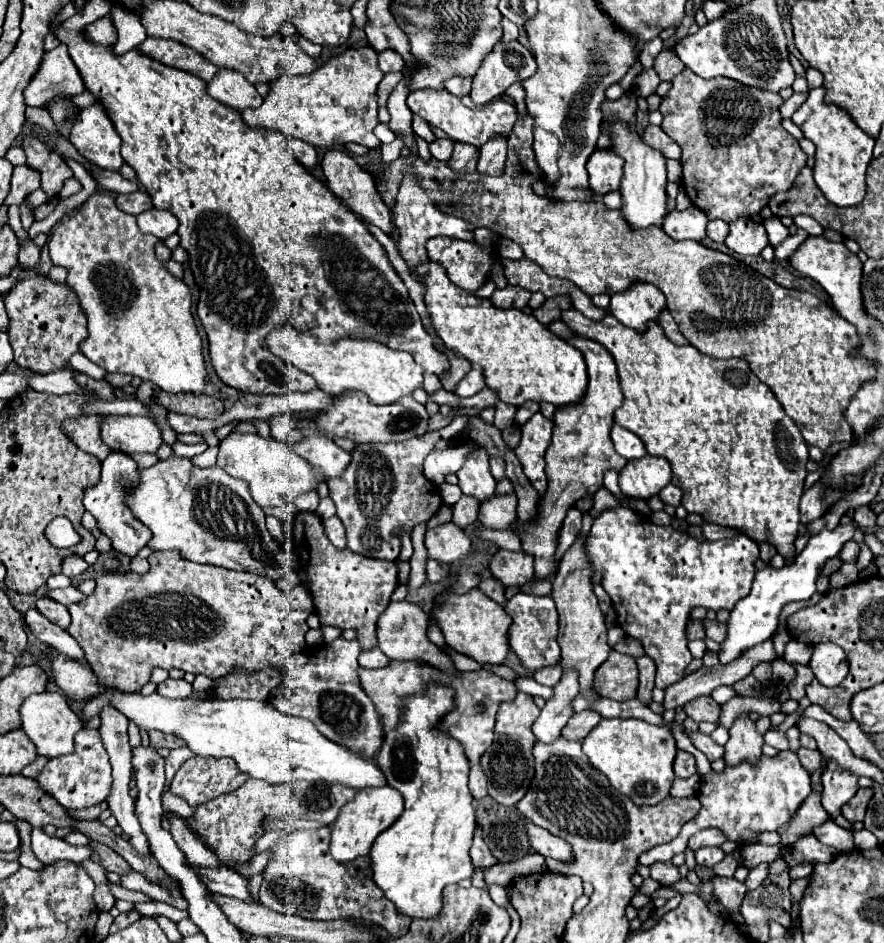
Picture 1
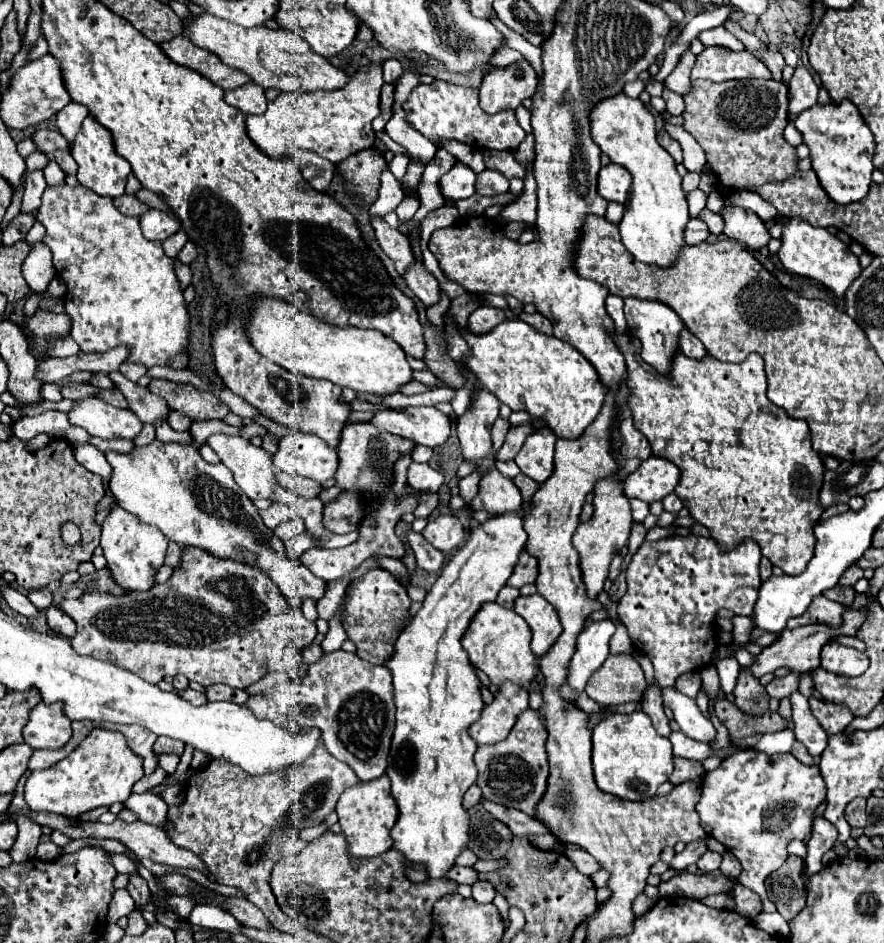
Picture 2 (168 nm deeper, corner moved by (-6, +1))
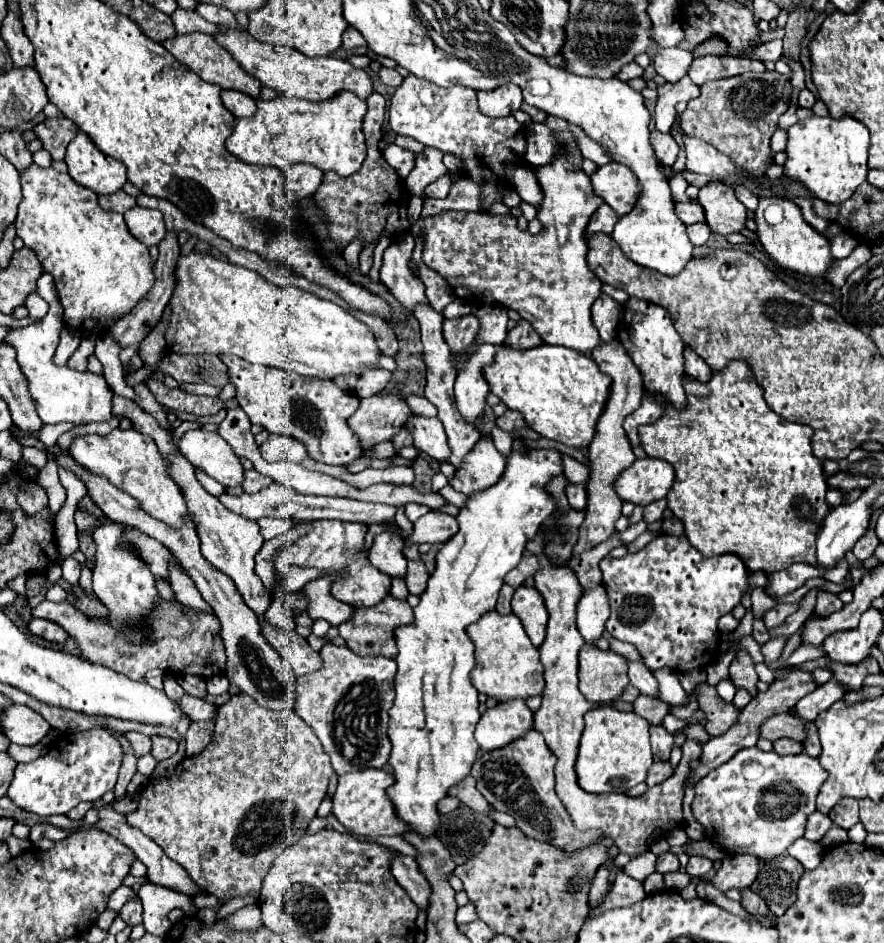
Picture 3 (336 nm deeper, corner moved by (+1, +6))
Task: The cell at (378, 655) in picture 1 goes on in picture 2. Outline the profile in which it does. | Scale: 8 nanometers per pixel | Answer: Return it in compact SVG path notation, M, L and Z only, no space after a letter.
M521 507L519 511L493 515L485 523L479 523L475 529L471 529L465 545L441 569L441 575L427 593L421 611L411 619L411 623L415 623L411 625L411 633L401 633L397 637L395 655L385 661L385 665L393 673L397 705L397 727L387 759L391 795L397 801L399 809L399 819L391 831L391 837L395 839L393 847L401 851L409 861L425 863L429 877L445 877L447 871L455 865L461 849L465 849L469 837L469 815L463 809L461 801L465 791L477 781L477 767L473 763L477 743L471 739L469 727L479 719L485 703L481 699L481 681L473 665L469 663L465 649L461 647L461 637L481 605L495 601L497 593L511 577L519 561L519 553L523 551L527 541L523 515L525 507Z

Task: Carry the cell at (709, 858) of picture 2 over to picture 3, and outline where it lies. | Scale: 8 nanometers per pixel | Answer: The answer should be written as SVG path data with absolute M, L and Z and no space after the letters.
M690 856L690 862L686 866L686 872L690 876L702 878L710 868L712 868L712 860L710 858L706 858L706 856Z

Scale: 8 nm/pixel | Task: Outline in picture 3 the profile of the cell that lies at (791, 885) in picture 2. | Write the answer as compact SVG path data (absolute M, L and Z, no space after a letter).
M792 856L776 858L772 862L766 862L760 868L750 888L760 898L764 898L772 914L782 916L796 900L796 886L802 872L804 872L804 866Z

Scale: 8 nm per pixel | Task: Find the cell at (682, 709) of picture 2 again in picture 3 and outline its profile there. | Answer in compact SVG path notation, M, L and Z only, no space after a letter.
M628 662L628 678L630 678L630 684L640 690L640 694L658 698L658 682L644 664Z

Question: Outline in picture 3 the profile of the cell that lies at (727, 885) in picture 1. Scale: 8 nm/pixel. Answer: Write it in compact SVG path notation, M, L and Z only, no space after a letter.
M744 888L744 890L740 890L740 894L742 894L740 902L750 914L770 914L766 902L756 892L752 892L750 888Z

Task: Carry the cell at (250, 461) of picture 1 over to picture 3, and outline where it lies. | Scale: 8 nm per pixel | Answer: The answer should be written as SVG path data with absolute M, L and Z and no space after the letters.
M188 430L180 440L180 452L192 462L192 466L202 468L226 488L244 484L244 466L232 446L218 432Z

